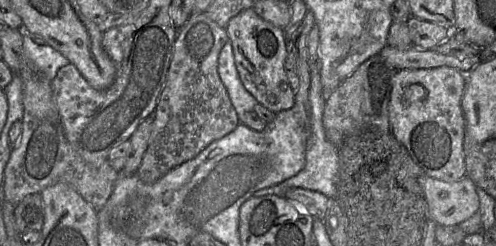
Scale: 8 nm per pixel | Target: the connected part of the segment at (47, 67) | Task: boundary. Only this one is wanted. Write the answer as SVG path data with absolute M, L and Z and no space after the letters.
M23 27L18 29L23 36L24 55L52 82L58 70L70 63L69 60L49 45L34 43Z

